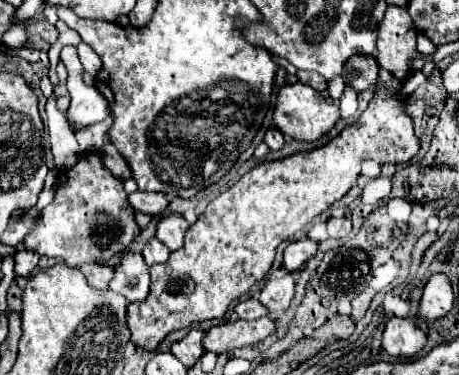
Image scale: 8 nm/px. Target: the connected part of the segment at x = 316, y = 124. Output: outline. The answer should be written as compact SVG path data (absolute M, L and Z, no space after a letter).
M297 82L297 84L287 84L285 88L279 90L273 120L275 126L279 126L279 130L285 136L299 142L315 142L335 126L335 122L339 120L339 108L333 106L321 92Z

